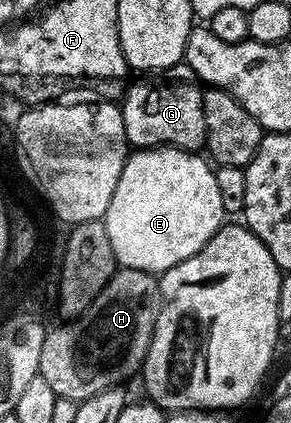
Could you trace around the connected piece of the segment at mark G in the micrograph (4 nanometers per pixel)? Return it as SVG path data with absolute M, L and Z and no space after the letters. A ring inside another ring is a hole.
M186 64L169 66L140 78L143 79L133 83L121 101L128 143L135 148L168 144L183 150L198 151L206 143L207 133L203 111L204 87L193 68Z

